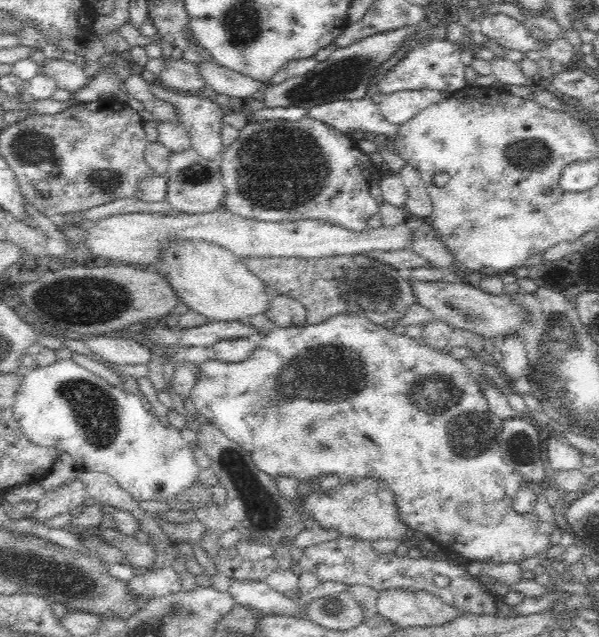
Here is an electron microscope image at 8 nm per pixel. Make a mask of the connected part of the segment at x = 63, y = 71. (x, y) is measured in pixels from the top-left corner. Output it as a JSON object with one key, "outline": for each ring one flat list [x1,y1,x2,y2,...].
{"outline":[[64,59,44,63,43,66,40,66,38,73,51,77,58,89,66,89,70,93,82,89,89,82,84,70,76,63]]}

